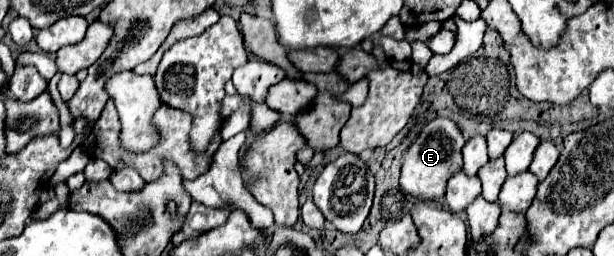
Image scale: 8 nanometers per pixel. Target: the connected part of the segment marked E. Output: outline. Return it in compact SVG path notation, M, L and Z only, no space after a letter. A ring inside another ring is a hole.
M440 117L424 125L416 141L410 145L408 153L404 155L400 185L408 195L414 195L422 201L428 199L440 199L444 197L444 189L448 179L462 169L462 147L466 145L466 139L462 137L458 125L452 119Z

